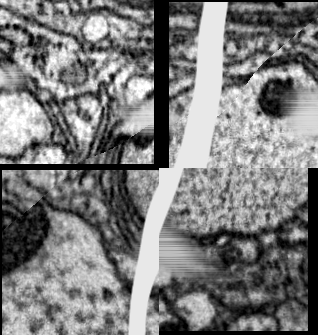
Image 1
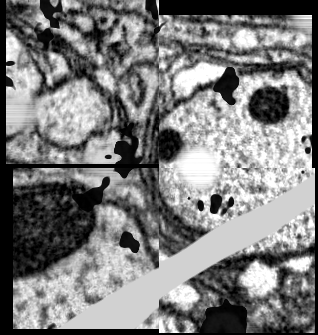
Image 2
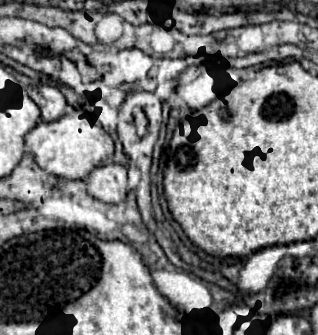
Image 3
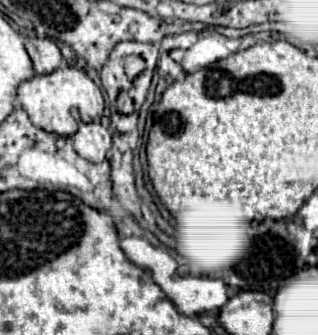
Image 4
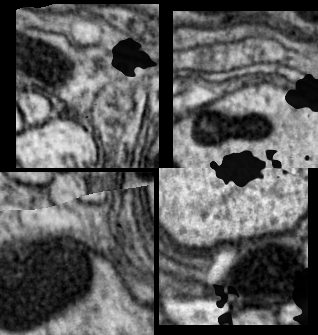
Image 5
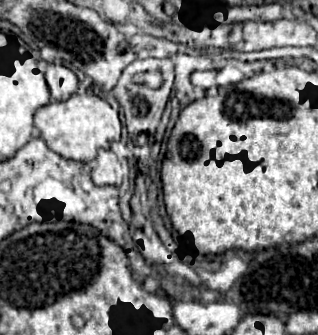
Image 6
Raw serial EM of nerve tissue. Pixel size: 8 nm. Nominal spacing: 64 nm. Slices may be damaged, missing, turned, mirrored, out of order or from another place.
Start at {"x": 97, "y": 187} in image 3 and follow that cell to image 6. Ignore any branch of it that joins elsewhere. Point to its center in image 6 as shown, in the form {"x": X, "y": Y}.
{"x": 112, "y": 168}

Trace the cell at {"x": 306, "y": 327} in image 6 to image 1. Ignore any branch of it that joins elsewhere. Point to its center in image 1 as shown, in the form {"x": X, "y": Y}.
{"x": 296, "y": 320}

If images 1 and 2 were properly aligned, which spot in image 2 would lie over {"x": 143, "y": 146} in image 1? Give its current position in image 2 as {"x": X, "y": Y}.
{"x": 169, "y": 159}

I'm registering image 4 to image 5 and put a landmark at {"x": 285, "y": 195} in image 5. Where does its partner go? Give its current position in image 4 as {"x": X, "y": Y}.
{"x": 287, "y": 182}

